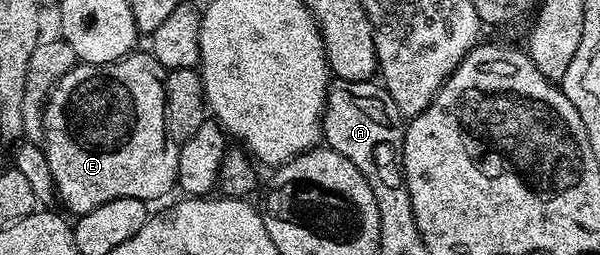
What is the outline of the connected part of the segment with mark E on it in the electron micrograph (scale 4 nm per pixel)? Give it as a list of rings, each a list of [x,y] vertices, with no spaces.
[[[135,49],[122,59],[117,59],[111,63],[84,63],[79,62],[68,74],[59,81],[52,89],[50,100],[46,102],[46,112],[44,117],[44,137],[42,143],[48,157],[48,169],[52,169],[52,181],[56,192],[57,202],[63,203],[67,207],[65,210],[71,216],[77,217],[96,209],[96,205],[104,205],[104,201],[116,201],[116,197],[136,197],[153,201],[161,195],[166,195],[170,190],[175,190],[178,181],[178,148],[166,133],[166,68],[156,61],[156,57],[145,50]]]

